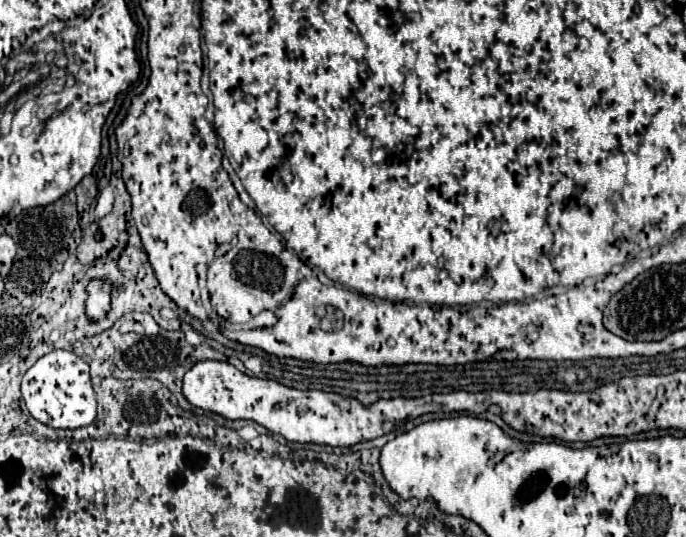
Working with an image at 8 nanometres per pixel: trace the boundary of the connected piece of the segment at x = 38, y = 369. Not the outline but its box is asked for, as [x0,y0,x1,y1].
[22,351,96,429]

